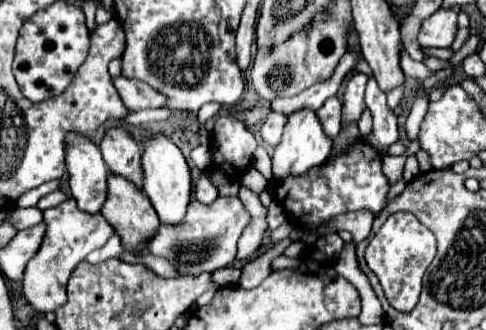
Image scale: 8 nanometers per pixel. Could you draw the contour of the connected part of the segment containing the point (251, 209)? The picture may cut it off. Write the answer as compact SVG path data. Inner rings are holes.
M241 187L239 199L247 207L247 213L251 215L251 223L245 227L245 231L239 239L239 251L237 251L237 257L235 257L237 261L245 261L259 251L263 235L267 233L269 225L267 225L267 209L261 205L259 197L255 197L251 191Z

